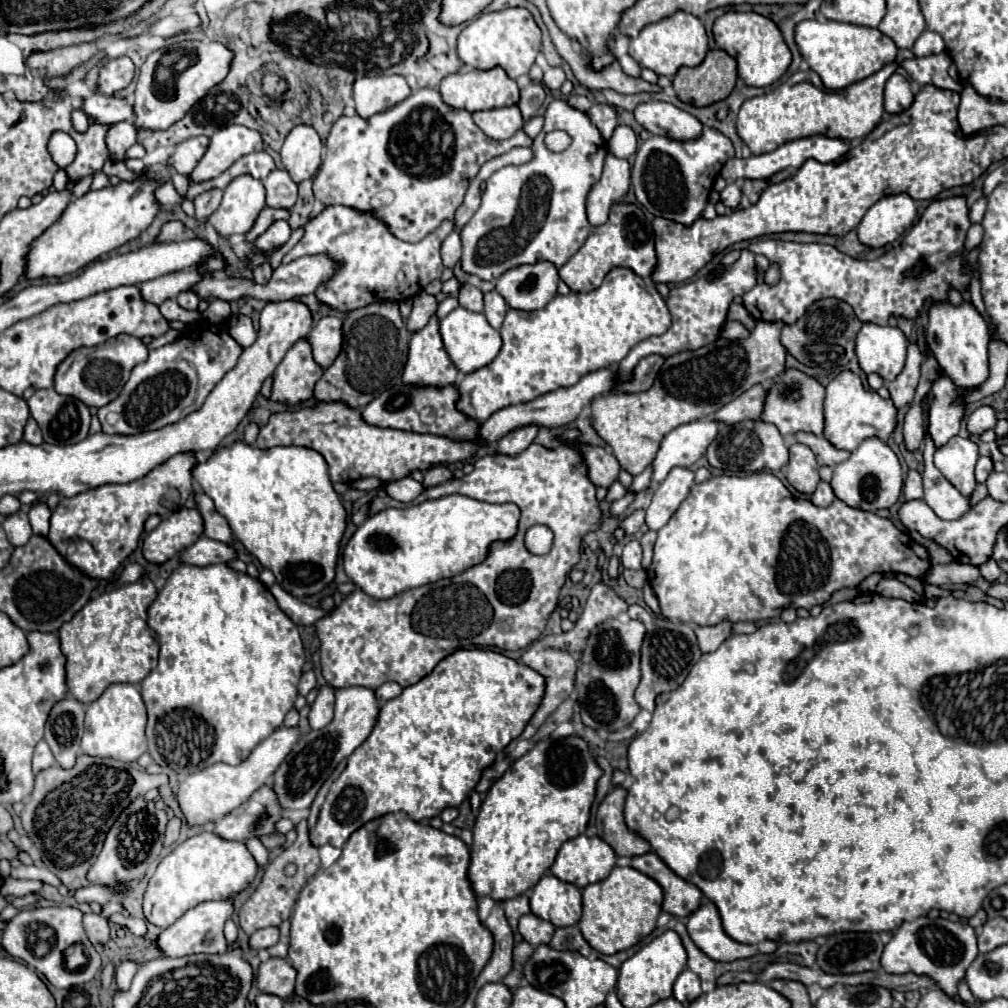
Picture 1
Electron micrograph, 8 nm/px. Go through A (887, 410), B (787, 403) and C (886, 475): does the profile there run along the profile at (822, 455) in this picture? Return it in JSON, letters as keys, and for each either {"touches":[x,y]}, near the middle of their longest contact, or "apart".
{"A":{"touches":[835,445]},"B":{"touches":[807,432]},"C":{"touches":[842,461]}}

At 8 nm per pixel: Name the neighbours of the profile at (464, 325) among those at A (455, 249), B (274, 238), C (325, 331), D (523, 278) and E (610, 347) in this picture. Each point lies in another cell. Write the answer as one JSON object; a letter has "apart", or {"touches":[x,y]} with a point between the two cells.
{"A":"apart","B":"apart","C":"apart","D":"apart","E":{"touches":[491,360]}}

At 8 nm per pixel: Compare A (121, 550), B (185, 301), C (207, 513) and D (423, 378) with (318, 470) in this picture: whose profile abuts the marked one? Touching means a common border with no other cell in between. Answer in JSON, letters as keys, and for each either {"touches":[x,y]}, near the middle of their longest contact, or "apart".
{"A":{"touches":[191,472]},"B":"apart","C":{"touches":[219,512]},"D":"apart"}

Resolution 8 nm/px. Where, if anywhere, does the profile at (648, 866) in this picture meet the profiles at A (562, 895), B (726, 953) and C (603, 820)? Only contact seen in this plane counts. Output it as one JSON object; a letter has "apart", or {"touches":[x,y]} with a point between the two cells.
{"A":"apart","B":{"touches":[695,909]},"C":{"touches":[641,853]}}

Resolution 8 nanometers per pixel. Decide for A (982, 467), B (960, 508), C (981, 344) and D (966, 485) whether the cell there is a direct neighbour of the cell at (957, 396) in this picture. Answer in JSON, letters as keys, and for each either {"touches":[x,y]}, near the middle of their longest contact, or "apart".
{"A":"apart","B":{"touches":[932,438]},"C":{"touches":[954,381]},"D":{"touches":[947,441]}}

